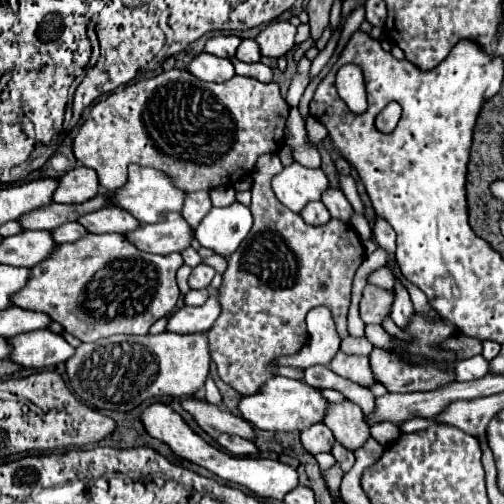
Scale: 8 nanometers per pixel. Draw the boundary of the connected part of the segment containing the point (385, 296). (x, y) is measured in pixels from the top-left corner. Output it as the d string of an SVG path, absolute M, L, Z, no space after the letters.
M366 285L360 301L360 319L364 323L382 323L390 315L390 305L394 303L394 291Z

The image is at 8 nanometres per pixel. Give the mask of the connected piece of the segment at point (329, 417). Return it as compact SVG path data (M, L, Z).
M350 401L342 403L328 403L330 409L326 409L324 425L330 427L336 441L346 445L346 449L356 451L364 445L364 441L370 437L370 427L364 421L364 413L358 405Z

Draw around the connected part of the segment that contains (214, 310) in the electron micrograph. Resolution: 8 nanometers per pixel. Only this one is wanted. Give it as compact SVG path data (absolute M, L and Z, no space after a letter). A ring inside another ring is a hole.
M214 295L202 307L198 307L198 311L192 311L192 307L182 307L176 313L172 313L168 317L166 331L180 335L206 333L218 319L218 313L220 313L220 303L218 297Z

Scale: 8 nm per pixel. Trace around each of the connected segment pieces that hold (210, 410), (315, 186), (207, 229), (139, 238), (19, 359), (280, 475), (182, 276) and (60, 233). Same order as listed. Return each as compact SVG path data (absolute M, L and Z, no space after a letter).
M180 397L180 403L182 403L182 409L188 411L194 417L194 421L200 425L200 429L210 437L218 437L222 433L238 435L244 439L254 437L254 427L238 415L222 411L216 405L210 405L194 397Z
M292 163L272 177L272 191L278 201L294 213L300 213L306 203L318 201L326 189L328 179L322 169L302 167L300 163Z
M232 203L230 207L212 207L194 235L202 247L212 249L216 255L230 257L248 235L250 227L250 209L242 203Z
M170 213L170 217L162 221L156 221L152 225L140 225L138 229L126 233L126 239L130 239L130 243L140 251L170 255L190 245L192 229L180 213Z
M50 329L14 335L8 341L10 341L8 359L28 369L42 369L56 363L64 363L74 353L74 347L68 345L62 335L56 335Z
M152 403L148 409L142 411L140 421L144 423L144 429L148 431L150 437L166 443L178 457L182 457L182 459L186 459L190 463L196 463L196 465L212 471L214 475L218 475L218 477L222 477L226 481L238 483L242 487L248 487L252 493L256 493L260 497L282 501L284 495L298 485L298 473L290 465L284 465L280 461L272 461L272 459L236 457L236 455L230 455L230 453L226 453L226 451L222 451L222 449L218 449L214 445L208 445L202 437L198 437L184 423L184 419L172 407L164 405L164 403Z
M182 265L178 269L178 273L176 273L176 281L178 281L178 287L180 287L180 293L182 295L186 295L190 291L190 287L188 287L188 275L190 275L190 271L192 269L188 265Z
M70 223L70 225L62 225L62 227L58 227L58 229L54 229L54 231L50 231L50 235L54 237L54 241L60 245L60 243L70 243L70 241L76 241L76 239L80 239L82 235L86 235L88 231L80 225L80 223Z

